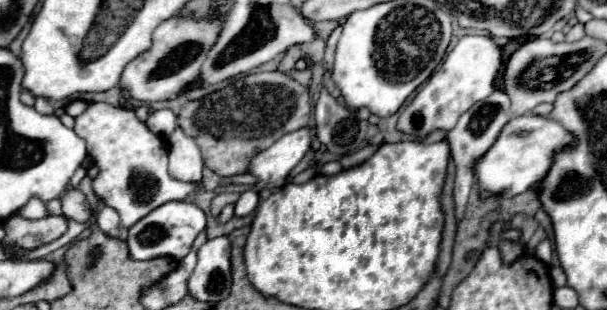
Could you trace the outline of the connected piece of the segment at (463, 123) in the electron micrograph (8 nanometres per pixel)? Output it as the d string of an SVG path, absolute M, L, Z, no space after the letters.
M493 90L493 92L499 92L499 94L491 94L489 98L481 100L481 102L475 102L457 122L457 126L447 134L449 138L449 146L451 146L451 156L455 160L455 166L457 166L457 174L455 174L455 186L453 186L453 198L455 198L455 214L457 214L457 220L463 218L465 214L465 204L467 204L467 198L469 198L469 192L471 192L471 186L473 186L473 164L477 158L481 158L489 146L497 140L501 128L513 118L509 106L509 96L503 92L503 90Z

